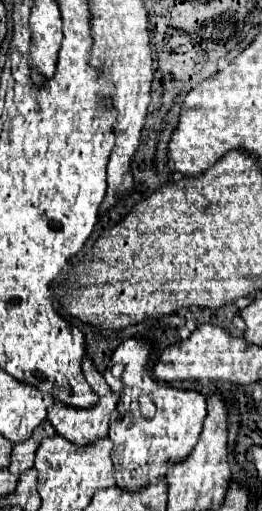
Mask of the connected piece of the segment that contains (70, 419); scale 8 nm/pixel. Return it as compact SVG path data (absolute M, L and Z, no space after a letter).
M88 357L84 359L82 371L84 371L84 377L86 377L86 381L90 383L90 387L92 387L92 389L96 391L96 395L100 397L98 405L92 407L92 409L72 409L72 407L54 403L54 405L48 409L48 417L46 417L46 419L52 423L52 427L56 429L56 433L60 433L64 439L72 441L72 443L78 445L78 447L88 447L88 445L94 445L98 439L104 439L104 437L108 435L108 421L110 421L110 413L116 409L118 395L108 389L104 377L96 371L96 367L92 365L92 361L90 361Z

